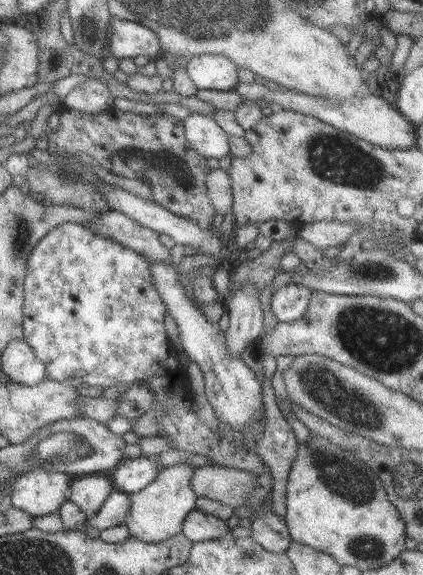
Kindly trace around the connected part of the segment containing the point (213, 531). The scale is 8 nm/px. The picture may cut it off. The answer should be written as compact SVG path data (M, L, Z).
M193 510L187 513L181 525L184 527L185 536L191 542L197 542L231 536L228 532L230 528L224 523L225 520Z

